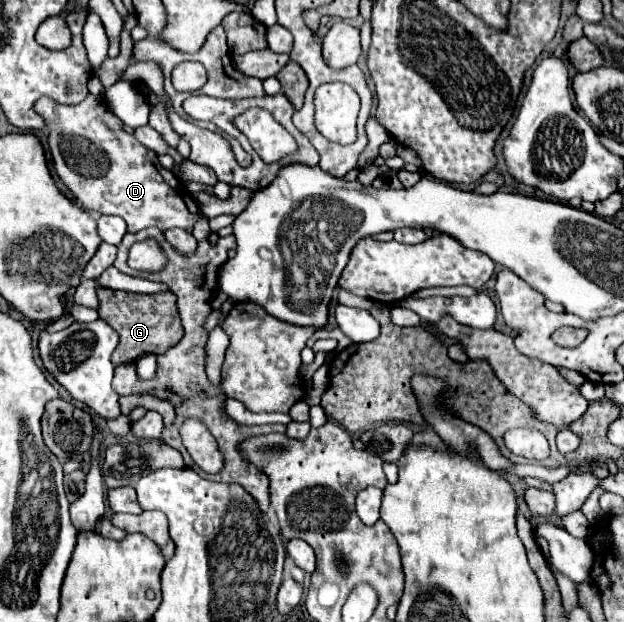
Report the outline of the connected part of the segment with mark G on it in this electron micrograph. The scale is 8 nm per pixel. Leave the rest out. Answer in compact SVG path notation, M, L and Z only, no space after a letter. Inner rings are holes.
M99 288L100 305L98 313L105 318L119 334L119 346L115 348L111 362L115 366L135 362L141 354L165 354L169 348L181 342L183 326L175 306L175 296L171 292L156 294L129 293L111 288Z

